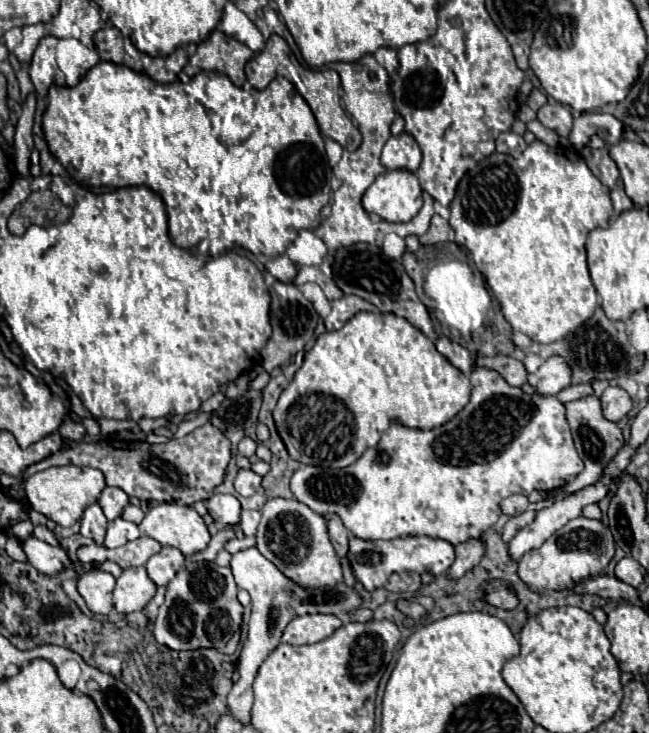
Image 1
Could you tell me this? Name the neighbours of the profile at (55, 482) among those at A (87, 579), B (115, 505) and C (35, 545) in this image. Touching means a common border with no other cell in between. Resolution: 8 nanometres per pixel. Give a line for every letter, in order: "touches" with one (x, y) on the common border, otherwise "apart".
A: apart
B: touches (101, 492)
C: apart

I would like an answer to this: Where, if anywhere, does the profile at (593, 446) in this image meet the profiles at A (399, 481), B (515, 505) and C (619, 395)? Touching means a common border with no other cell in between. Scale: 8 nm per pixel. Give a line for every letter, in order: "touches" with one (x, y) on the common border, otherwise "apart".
A: touches (574, 446)
B: apart
C: touches (604, 415)

